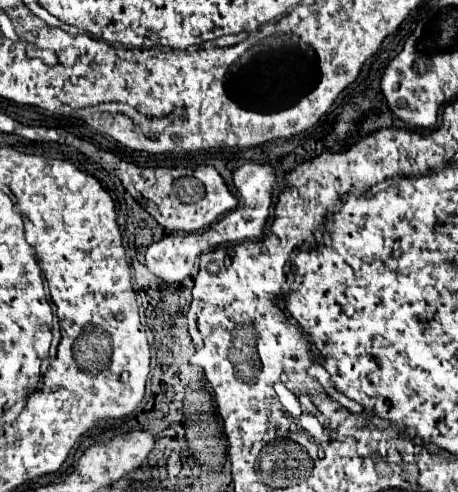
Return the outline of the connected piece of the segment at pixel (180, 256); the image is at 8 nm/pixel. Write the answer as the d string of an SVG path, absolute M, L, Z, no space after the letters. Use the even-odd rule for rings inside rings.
M214 228L198 234L168 234L148 246L146 266L164 282L182 282L198 268L198 258L214 242L212 234Z

